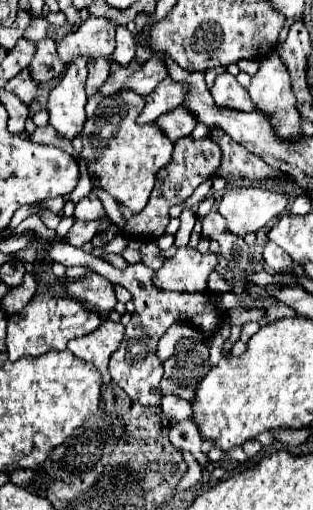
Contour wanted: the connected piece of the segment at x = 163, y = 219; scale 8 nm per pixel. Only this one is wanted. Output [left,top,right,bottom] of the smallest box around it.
[119,135,223,241]

